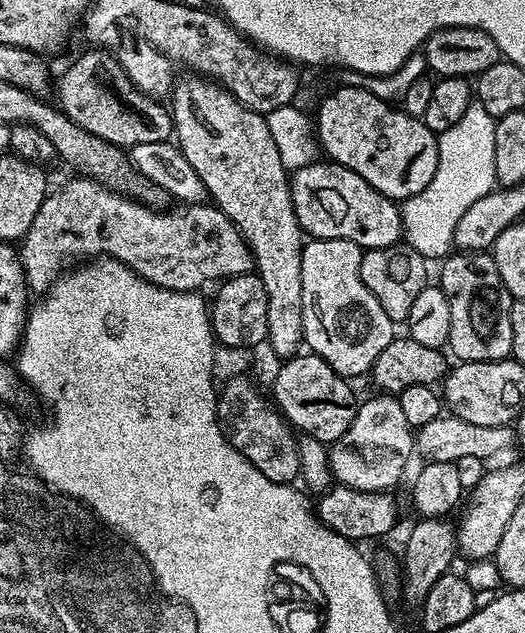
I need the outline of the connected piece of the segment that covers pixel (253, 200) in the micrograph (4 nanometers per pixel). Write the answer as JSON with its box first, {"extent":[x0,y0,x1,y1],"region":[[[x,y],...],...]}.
{"extent":[172,74,305,359],"region":[[[201,74],[186,75],[190,76],[183,80],[181,77],[172,88],[173,135],[184,158],[188,158],[188,166],[192,166],[196,174],[200,174],[200,182],[204,182],[207,197],[236,225],[246,240],[253,254],[255,273],[264,284],[265,297],[268,300],[267,340],[281,359],[289,359],[299,351],[304,340],[302,332],[305,296],[302,266],[304,233],[292,206],[288,170],[280,162],[280,153],[276,150],[276,142],[272,142],[272,133],[268,130],[268,122],[263,113],[254,112],[244,106],[228,89],[213,79]]]}

